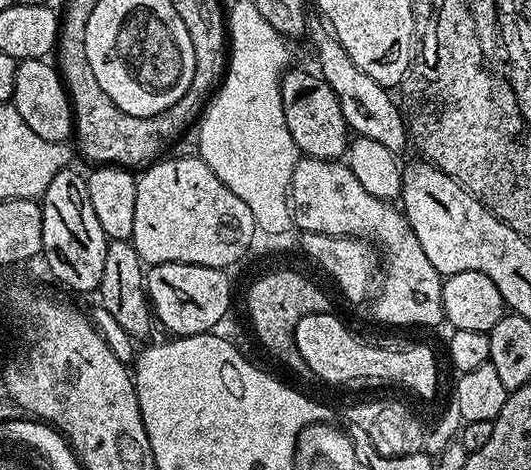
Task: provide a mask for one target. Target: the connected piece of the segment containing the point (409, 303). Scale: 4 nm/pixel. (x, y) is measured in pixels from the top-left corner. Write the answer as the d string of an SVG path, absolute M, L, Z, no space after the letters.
M299 156L292 171L290 204L293 224L299 225L299 230L333 237L357 237L375 246L382 245L380 257L384 268L373 298L376 320L383 321L386 325L443 324L444 279L436 271L436 267L432 267L428 255L424 255L424 247L420 247L420 239L416 239L401 208L395 207L391 202L376 199L376 195L368 195L360 179L352 175L349 165L341 160L325 161L319 157Z

